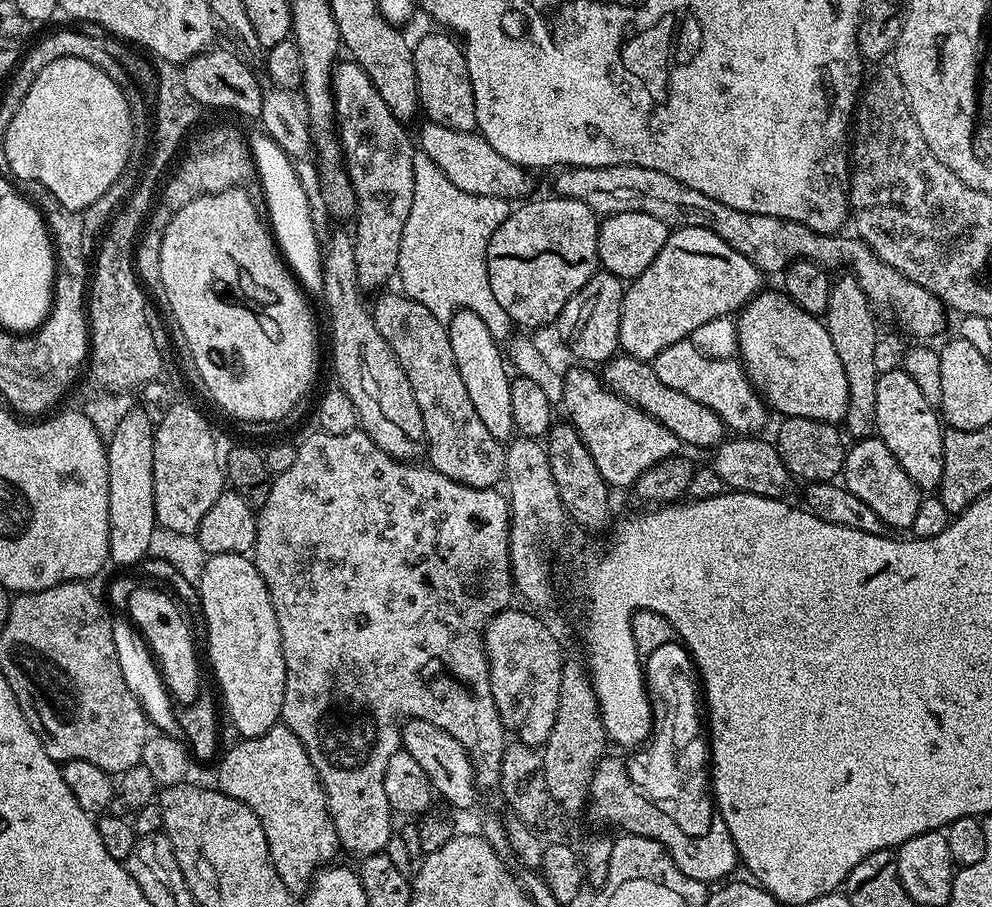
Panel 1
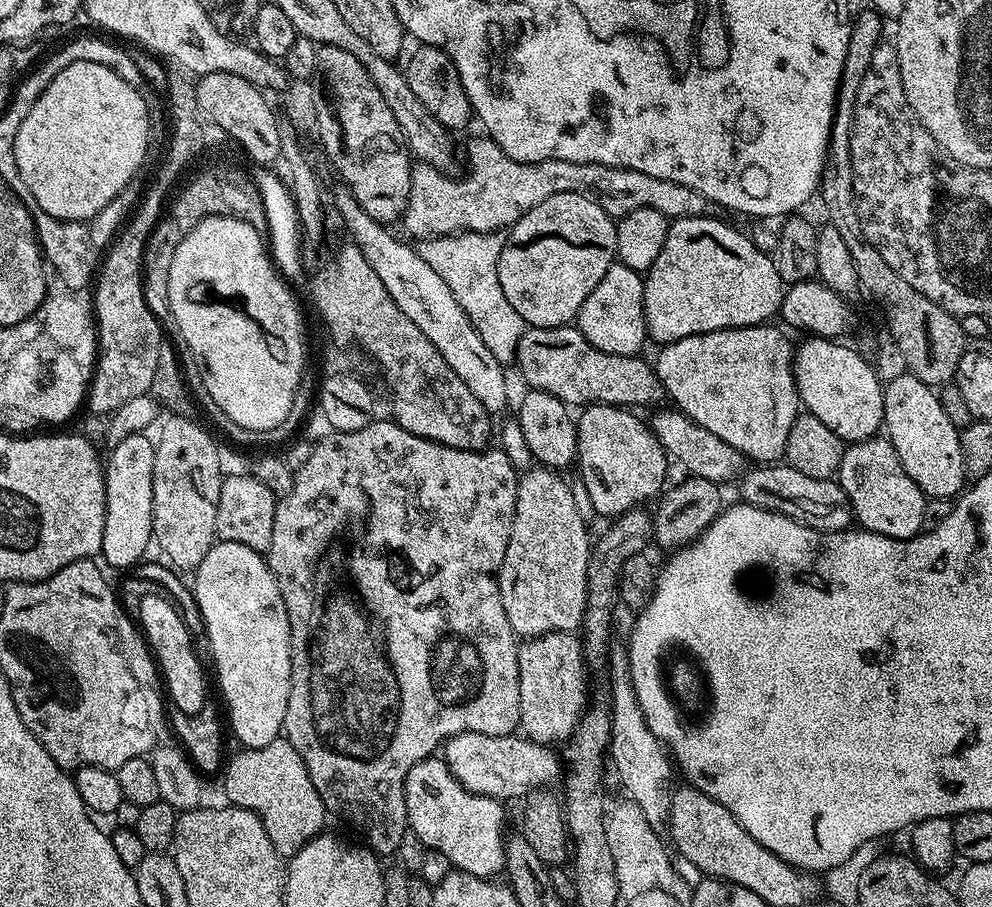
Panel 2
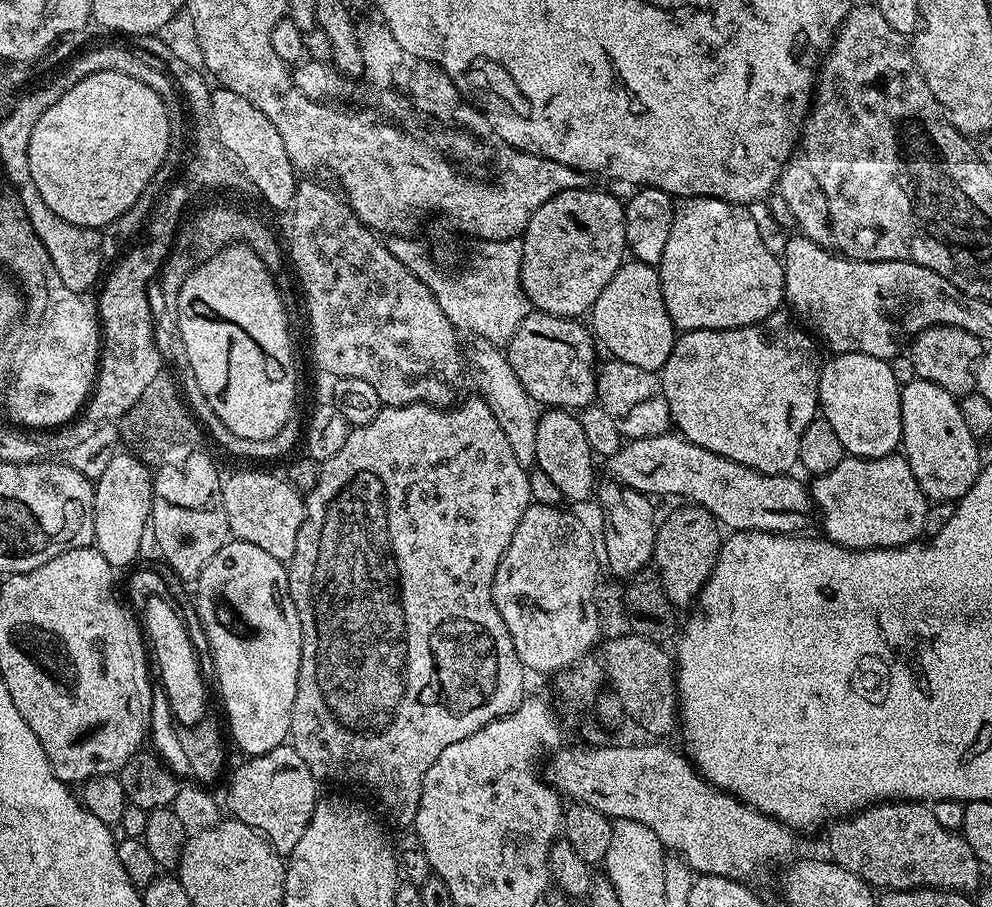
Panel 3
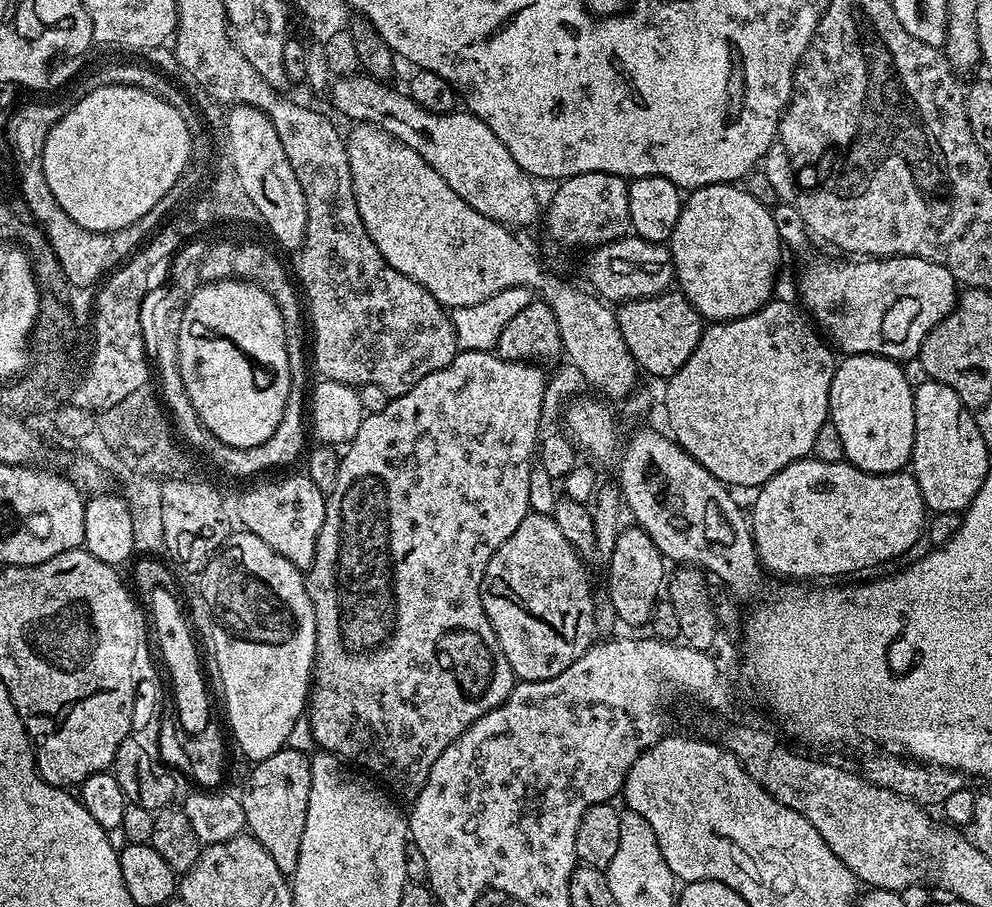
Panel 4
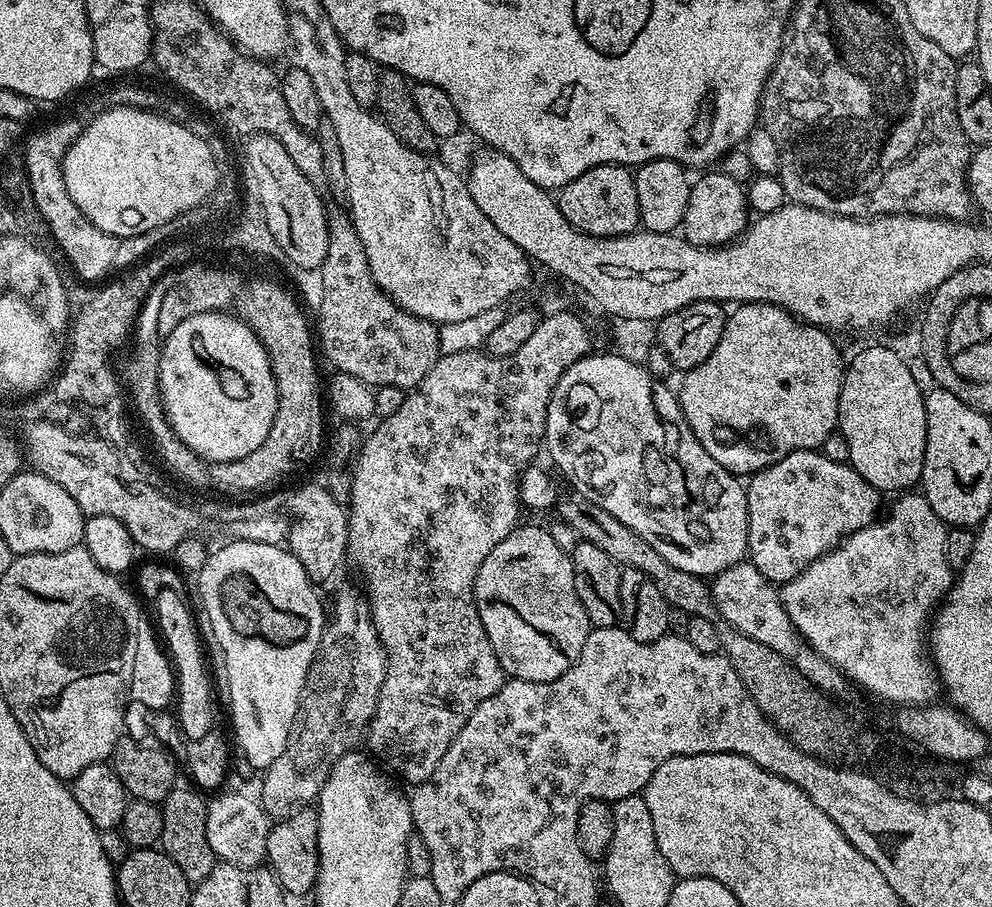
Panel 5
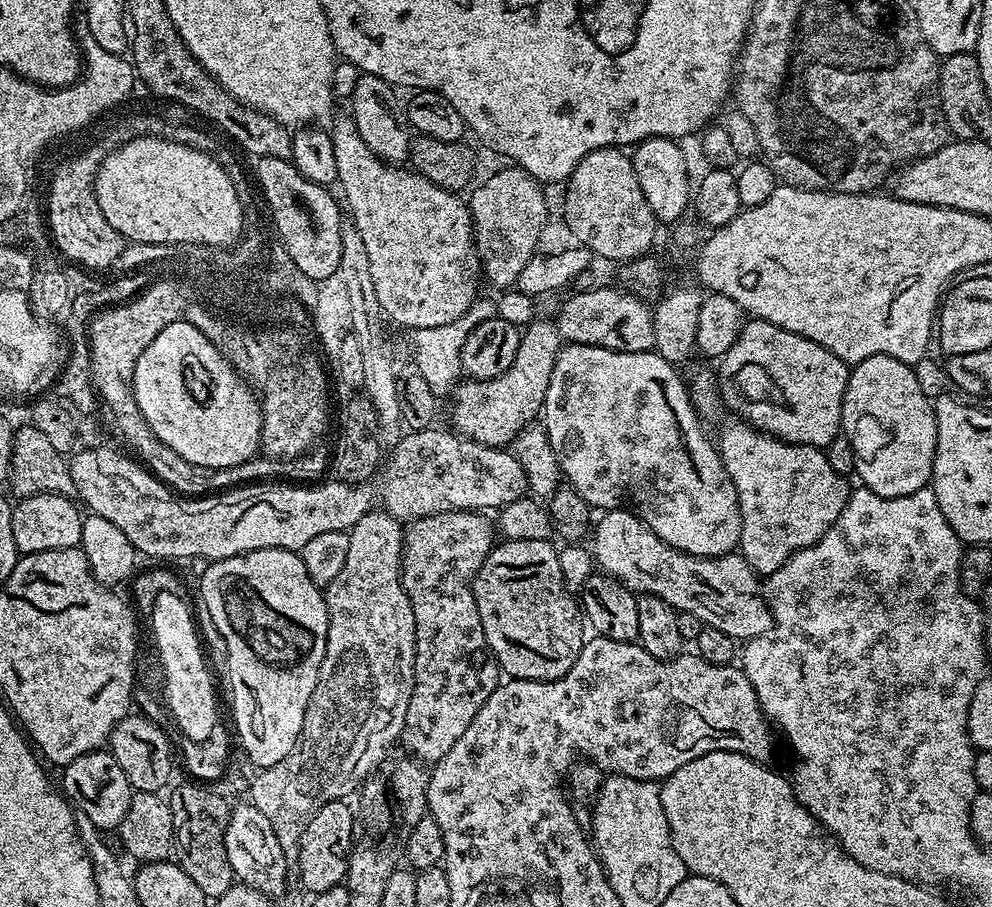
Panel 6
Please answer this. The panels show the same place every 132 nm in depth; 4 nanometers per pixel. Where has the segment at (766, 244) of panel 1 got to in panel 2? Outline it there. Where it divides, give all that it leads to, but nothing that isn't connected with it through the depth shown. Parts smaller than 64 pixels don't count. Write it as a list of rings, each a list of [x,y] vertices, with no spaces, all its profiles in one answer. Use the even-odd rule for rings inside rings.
[[[479,134],[468,144],[468,173],[456,176],[447,172],[439,172],[434,166],[417,163],[410,178],[410,198],[402,217],[402,225],[409,232],[409,237],[416,236],[417,241],[433,236],[454,236],[457,232],[498,232],[507,230],[522,218],[538,202],[546,202],[546,198],[554,198],[554,194],[582,194],[597,200],[613,218],[627,218],[632,212],[661,212],[669,221],[690,218],[691,216],[716,216],[717,205],[707,200],[698,190],[690,190],[690,186],[678,186],[678,182],[666,182],[662,178],[650,178],[650,174],[642,174],[629,168],[611,168],[601,164],[586,162],[566,162],[565,160],[543,160],[542,162],[518,162],[505,154],[487,134]]]

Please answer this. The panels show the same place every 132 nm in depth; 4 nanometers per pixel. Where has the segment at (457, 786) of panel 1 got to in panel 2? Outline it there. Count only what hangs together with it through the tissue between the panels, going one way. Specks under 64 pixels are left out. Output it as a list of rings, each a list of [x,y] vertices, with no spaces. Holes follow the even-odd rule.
[[[477,732],[454,734],[442,745],[442,759],[457,782],[466,790],[479,796],[492,796],[501,802],[508,802],[511,796],[524,798],[536,789],[551,789],[553,787],[551,784],[559,785],[562,780],[562,772],[560,776],[562,760],[557,749],[547,744],[535,744],[533,740],[520,734],[510,736],[491,736]]]

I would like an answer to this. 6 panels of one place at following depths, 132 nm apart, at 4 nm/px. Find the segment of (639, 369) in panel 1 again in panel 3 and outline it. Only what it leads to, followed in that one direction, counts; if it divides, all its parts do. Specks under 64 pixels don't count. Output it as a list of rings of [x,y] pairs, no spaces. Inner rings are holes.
[[[532,310],[508,339],[506,355],[510,366],[514,366],[518,382],[522,382],[526,394],[537,405],[583,410],[596,400],[598,348],[591,331],[580,323],[571,316]]]

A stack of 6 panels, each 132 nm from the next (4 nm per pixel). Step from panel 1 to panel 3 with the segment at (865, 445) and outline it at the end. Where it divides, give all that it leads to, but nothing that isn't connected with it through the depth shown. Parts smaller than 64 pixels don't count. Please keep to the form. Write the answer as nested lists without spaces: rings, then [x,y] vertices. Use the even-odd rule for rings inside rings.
[[[903,454],[882,458],[845,455],[829,473],[815,477],[810,484],[813,505],[824,515],[827,539],[843,548],[901,548],[924,531],[930,503],[910,470]]]

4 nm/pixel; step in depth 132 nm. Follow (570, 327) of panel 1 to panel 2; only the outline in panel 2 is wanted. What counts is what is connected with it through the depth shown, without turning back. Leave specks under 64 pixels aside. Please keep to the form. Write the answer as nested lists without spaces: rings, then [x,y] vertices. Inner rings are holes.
[[[619,262],[602,274],[602,282],[590,290],[590,298],[582,302],[574,321],[575,327],[598,351],[619,356],[640,356],[644,340],[649,339],[644,317],[644,276]]]

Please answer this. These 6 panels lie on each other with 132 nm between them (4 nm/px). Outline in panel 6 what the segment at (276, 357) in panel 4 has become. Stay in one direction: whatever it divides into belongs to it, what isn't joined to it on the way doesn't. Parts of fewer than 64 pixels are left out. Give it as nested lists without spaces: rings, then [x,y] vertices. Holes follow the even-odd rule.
[[[187,318],[166,326],[142,351],[134,366],[132,382],[137,408],[153,434],[186,462],[196,464],[203,470],[239,469],[240,464],[246,463],[256,451],[261,451],[262,404],[244,377],[215,347],[213,337],[202,333],[191,322]]]

